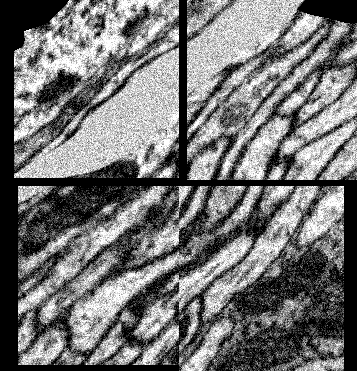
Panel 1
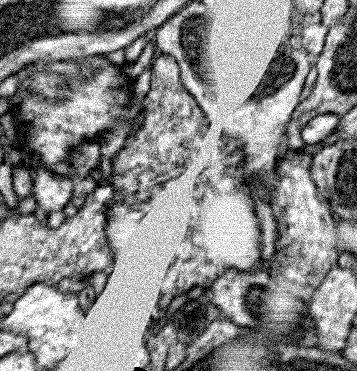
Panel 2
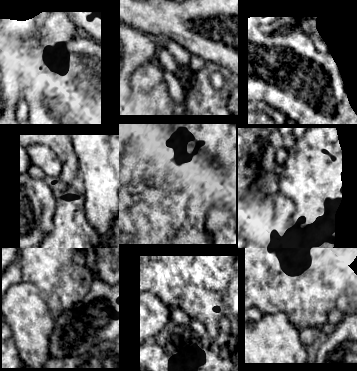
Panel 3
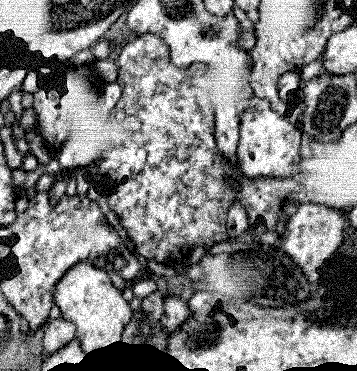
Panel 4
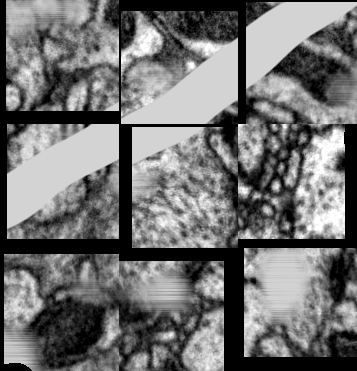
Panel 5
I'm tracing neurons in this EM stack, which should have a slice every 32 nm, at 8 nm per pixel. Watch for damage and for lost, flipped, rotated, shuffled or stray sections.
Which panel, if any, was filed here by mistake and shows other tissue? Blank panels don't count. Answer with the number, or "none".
1

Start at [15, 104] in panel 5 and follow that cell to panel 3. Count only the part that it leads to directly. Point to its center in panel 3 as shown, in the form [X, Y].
[49, 162]

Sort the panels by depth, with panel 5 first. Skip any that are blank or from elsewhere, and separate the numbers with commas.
5, 4, 2, 3

